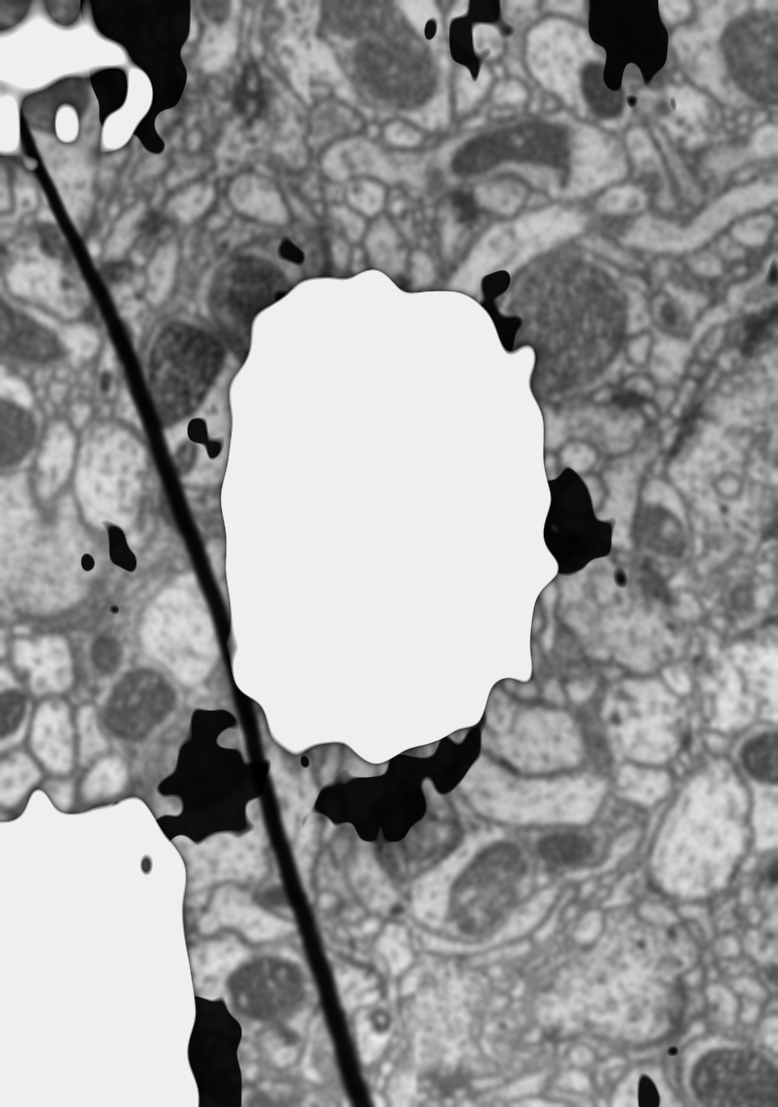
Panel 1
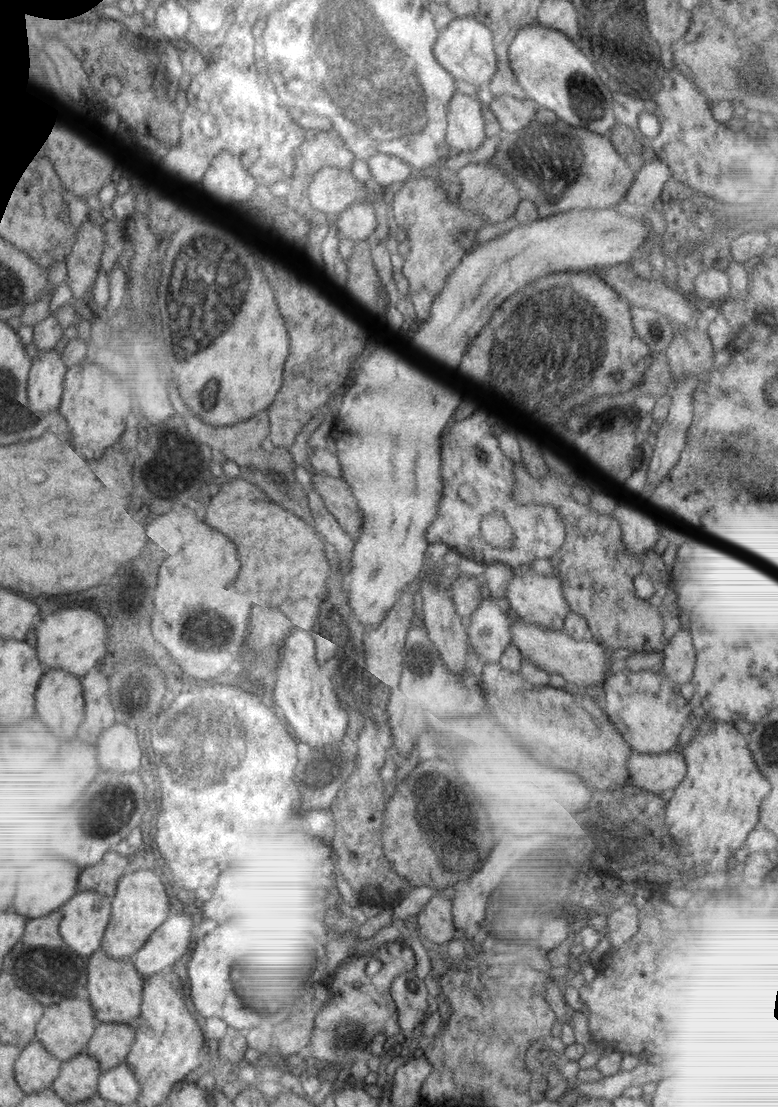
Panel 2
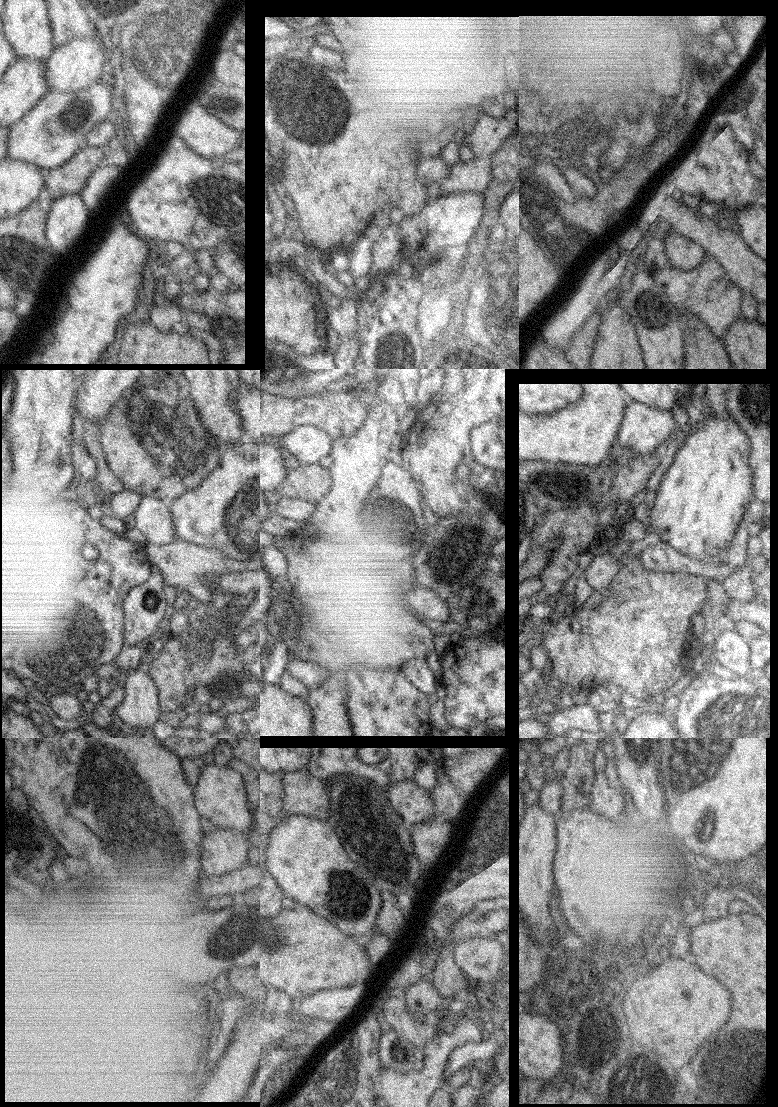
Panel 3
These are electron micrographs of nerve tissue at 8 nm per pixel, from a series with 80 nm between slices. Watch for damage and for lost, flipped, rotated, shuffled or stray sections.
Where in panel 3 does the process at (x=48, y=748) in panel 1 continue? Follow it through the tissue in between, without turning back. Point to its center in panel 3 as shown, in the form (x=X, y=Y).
(x=27, y=23)

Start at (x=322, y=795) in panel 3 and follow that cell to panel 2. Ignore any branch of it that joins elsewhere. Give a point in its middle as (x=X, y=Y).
(x=558, y=12)

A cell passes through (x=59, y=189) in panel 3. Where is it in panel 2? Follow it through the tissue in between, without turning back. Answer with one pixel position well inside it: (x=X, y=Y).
(x=104, y=877)

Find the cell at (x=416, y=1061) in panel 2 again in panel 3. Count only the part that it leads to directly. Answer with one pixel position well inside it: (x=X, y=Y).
(x=140, y=706)

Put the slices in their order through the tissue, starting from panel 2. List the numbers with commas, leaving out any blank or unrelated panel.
2, 1, 3

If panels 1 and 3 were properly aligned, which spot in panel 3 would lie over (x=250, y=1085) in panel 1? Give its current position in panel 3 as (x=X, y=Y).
(x=217, y=299)

